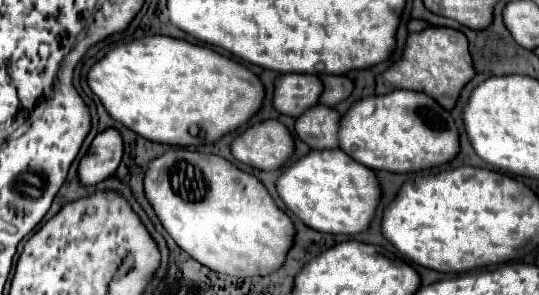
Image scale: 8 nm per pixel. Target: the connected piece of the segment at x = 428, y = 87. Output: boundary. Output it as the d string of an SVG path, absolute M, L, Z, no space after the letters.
M429 27L421 33L411 33L405 53L383 75L377 77L377 93L387 95L395 89L421 91L433 97L445 109L453 109L463 87L475 77L475 67L469 53L469 41L461 31L447 27Z

